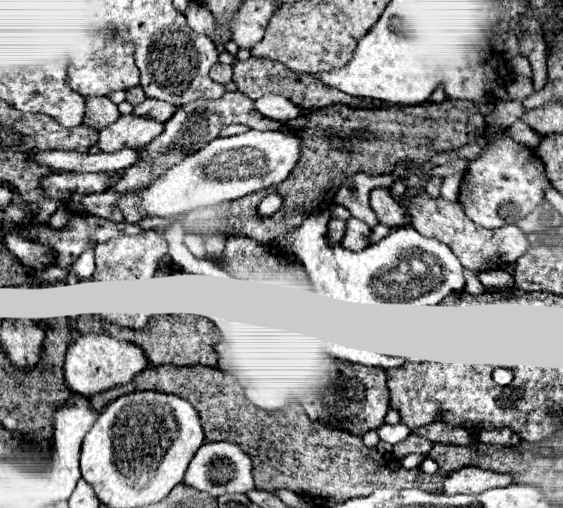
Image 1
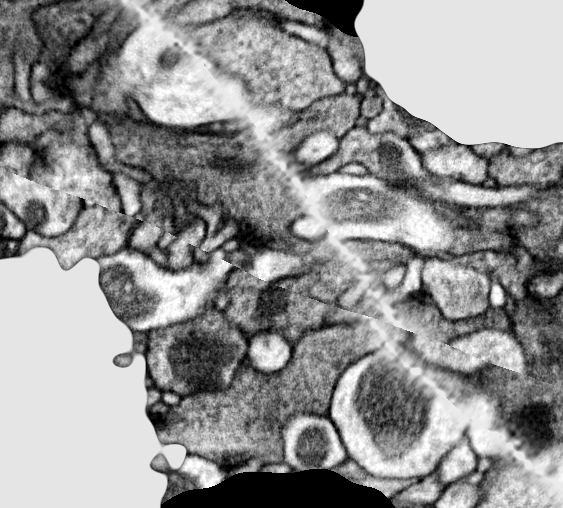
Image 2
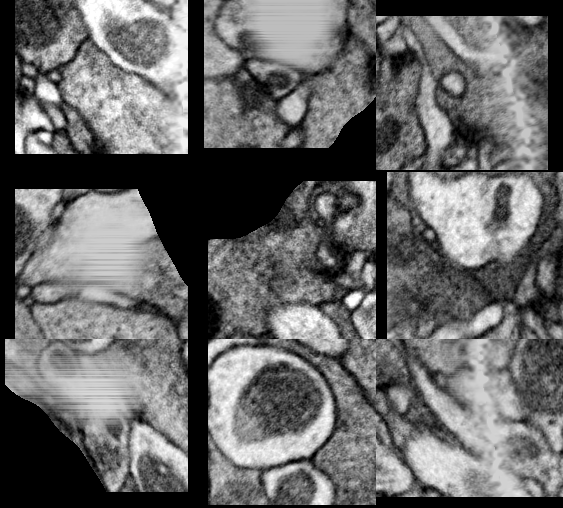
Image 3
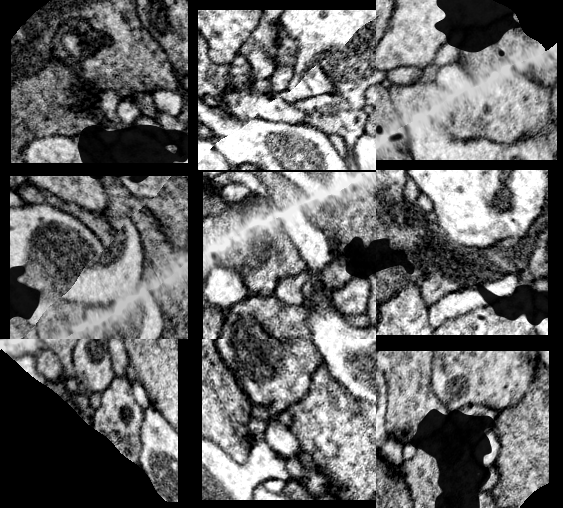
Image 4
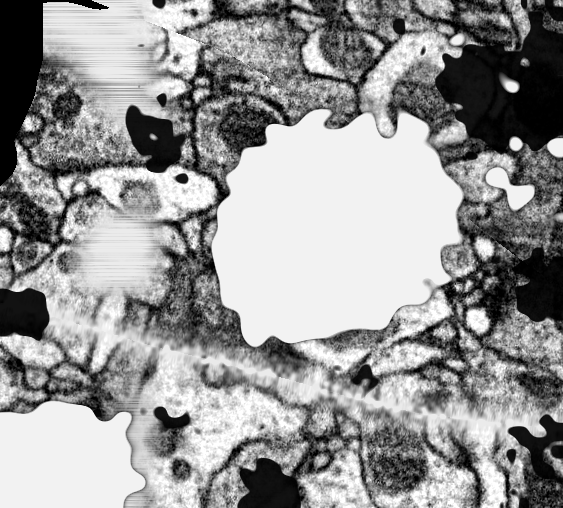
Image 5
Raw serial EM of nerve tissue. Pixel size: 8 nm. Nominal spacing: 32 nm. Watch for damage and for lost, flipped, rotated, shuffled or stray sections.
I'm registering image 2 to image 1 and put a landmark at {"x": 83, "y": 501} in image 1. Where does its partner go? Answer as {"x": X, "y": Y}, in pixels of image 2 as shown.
{"x": 460, "y": 462}

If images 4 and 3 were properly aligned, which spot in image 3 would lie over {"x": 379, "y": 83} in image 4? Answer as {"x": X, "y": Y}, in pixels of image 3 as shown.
{"x": 21, "y": 300}

